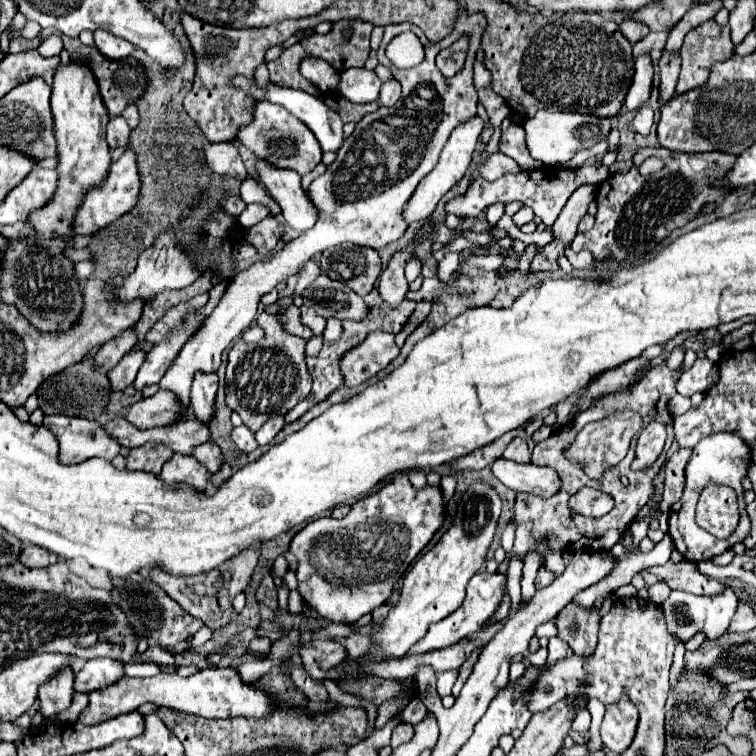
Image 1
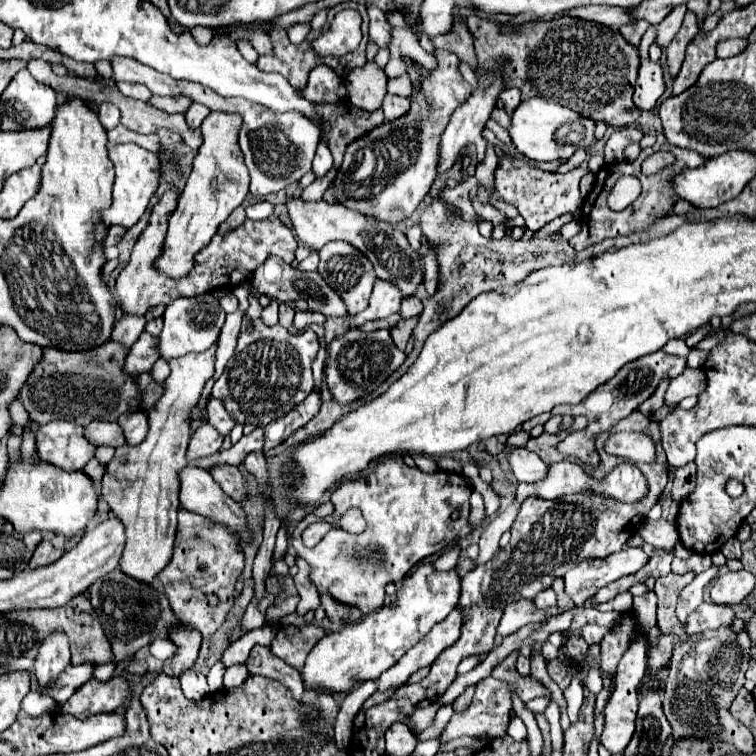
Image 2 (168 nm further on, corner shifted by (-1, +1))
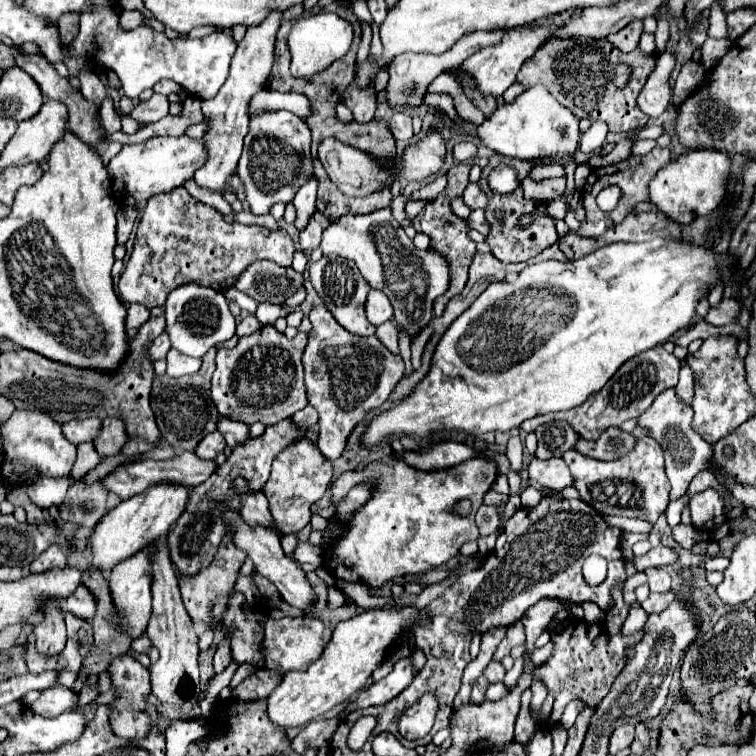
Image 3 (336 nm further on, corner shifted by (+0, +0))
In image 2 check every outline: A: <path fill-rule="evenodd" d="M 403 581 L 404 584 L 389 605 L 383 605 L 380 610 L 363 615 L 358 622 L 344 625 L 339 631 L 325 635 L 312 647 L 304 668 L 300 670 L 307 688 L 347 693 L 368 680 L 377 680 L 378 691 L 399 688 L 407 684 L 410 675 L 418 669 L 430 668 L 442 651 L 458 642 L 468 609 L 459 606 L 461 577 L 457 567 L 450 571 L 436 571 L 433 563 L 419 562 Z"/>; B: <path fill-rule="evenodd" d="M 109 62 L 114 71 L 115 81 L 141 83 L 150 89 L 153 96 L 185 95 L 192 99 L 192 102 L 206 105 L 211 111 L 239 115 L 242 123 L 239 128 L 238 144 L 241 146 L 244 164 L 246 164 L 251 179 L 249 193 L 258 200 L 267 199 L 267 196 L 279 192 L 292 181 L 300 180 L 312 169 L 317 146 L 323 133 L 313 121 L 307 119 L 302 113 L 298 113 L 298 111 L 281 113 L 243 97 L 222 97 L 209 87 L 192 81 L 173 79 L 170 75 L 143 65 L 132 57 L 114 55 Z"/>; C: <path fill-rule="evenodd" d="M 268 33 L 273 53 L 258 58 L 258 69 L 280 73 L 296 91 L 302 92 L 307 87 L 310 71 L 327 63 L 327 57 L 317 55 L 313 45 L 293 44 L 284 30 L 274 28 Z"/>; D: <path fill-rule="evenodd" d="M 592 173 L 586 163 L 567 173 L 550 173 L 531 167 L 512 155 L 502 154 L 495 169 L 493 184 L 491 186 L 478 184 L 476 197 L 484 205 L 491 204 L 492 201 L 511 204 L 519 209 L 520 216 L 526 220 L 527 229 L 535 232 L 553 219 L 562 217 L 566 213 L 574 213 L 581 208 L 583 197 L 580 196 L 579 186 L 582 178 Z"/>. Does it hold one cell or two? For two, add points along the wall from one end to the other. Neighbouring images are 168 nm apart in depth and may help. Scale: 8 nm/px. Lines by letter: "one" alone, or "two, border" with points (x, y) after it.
A: two, border (458, 606), (437, 622), (377, 680)
B: one
C: one
D: one

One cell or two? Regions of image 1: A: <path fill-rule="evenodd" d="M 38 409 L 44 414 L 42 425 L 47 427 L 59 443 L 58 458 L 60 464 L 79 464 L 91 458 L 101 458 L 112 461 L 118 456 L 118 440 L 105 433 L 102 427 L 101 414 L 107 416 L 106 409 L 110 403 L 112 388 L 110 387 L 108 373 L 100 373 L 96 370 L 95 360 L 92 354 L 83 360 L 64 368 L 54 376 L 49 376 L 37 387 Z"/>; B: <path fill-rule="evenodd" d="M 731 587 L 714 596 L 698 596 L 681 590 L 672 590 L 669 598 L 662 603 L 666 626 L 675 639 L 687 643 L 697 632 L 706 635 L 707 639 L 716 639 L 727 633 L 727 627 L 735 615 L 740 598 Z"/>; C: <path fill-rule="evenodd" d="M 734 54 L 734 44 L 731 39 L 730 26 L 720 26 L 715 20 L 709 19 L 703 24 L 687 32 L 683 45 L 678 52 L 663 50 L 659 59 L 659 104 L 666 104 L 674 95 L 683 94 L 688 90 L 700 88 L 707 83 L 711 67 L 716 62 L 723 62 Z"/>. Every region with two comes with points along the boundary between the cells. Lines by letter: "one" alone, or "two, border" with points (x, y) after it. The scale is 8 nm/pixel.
A: two, border (44, 417), (46, 415), (62, 414), (73, 417), (86, 417), (98, 421)
B: one
C: two, border (680, 51), (681, 63), (674, 87), (674, 94)

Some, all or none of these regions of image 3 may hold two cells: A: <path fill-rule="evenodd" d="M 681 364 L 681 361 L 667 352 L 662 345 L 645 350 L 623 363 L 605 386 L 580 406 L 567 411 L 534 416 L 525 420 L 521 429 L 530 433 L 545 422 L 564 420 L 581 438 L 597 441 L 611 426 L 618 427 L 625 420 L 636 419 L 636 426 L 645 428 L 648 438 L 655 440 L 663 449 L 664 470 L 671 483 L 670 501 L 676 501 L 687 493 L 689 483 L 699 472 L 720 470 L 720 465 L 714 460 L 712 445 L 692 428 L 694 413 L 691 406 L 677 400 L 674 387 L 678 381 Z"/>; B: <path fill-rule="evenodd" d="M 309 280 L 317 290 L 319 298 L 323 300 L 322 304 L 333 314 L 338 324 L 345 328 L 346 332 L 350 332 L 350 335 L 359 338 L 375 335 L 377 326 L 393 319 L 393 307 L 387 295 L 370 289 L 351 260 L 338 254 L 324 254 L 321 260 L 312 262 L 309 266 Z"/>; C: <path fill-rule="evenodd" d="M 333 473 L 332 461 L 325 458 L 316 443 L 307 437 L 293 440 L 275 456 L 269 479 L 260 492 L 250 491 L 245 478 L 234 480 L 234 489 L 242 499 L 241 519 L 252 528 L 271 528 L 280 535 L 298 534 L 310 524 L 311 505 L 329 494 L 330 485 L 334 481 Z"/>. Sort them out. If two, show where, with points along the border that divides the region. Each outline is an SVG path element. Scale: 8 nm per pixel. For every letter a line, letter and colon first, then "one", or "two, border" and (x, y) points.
A: two, border (673, 389), (671, 387), (665, 389), (635, 418)
B: two, border (370, 289), (363, 305), (364, 316), (375, 327)
C: two, border (262, 491), (267, 501), (268, 510), (274, 520), (275, 529)

